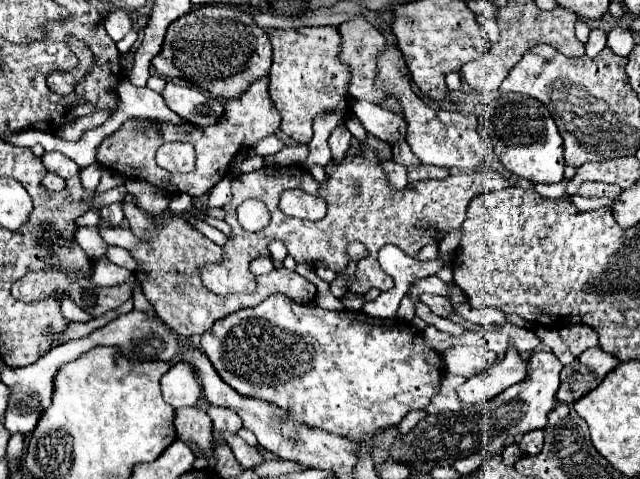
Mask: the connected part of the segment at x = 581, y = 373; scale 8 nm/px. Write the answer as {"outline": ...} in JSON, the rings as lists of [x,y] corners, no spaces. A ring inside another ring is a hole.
{"outline":[[[600,346],[582,352],[560,372],[560,390],[556,394],[558,402],[572,406],[582,396],[592,392],[616,364],[618,358],[602,352]]]}

